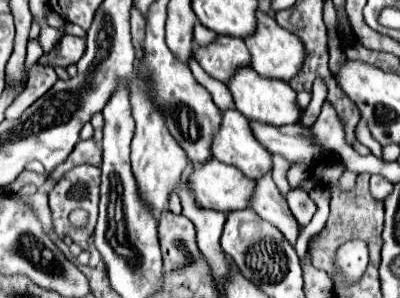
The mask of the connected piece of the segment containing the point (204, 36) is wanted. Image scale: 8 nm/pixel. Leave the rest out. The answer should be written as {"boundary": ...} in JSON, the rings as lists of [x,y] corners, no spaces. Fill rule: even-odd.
{"boundary":[[[200,23],[194,25],[194,43],[196,45],[208,45],[216,39],[216,33],[214,31],[208,31],[206,27],[200,27]]]}

